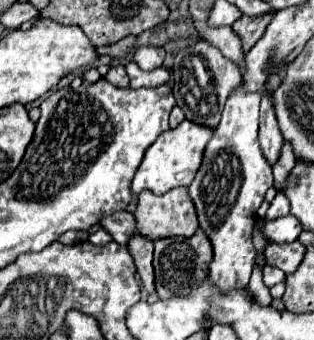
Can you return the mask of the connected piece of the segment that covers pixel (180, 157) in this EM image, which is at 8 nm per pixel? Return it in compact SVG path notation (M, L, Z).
M182 121L176 129L168 129L166 133L162 133L152 147L146 151L142 165L138 167L134 181L132 181L132 193L140 193L144 189L154 191L156 195L162 195L174 187L182 187L182 185L190 185L192 179L196 177L196 171L200 169L202 157L204 157L204 147L206 143L212 139L214 129L210 127L200 127L198 123L190 123L190 121Z

